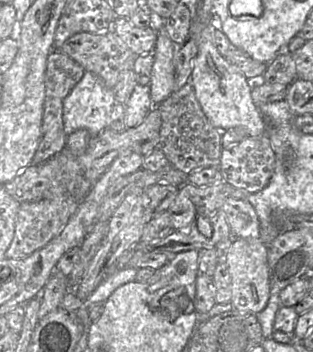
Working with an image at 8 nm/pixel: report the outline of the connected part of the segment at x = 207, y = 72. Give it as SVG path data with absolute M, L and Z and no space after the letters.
M215 22L206 27L198 40L198 53L193 61L190 83L209 122L220 131L243 127L247 137L266 133L266 125L259 107L252 99L251 84L238 67L229 63L216 49L213 31Z

